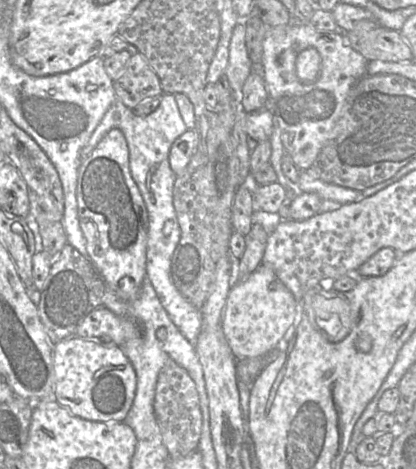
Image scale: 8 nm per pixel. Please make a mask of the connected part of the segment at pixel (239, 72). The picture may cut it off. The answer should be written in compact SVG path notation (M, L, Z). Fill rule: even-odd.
M239 21L232 32L230 45L229 45L229 59L228 59L228 66L225 72L225 76L227 77L231 89L233 90L233 98L235 99L235 116L236 116L236 103L239 103L242 99L242 87L244 82L248 78L248 76L253 71L253 62L251 61L246 43L245 43L245 34L246 28L243 24L243 21Z

